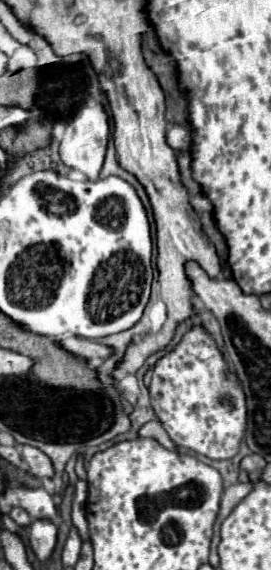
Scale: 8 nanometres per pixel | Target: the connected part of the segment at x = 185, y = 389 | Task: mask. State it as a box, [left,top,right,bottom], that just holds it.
[150,327,246,459]

